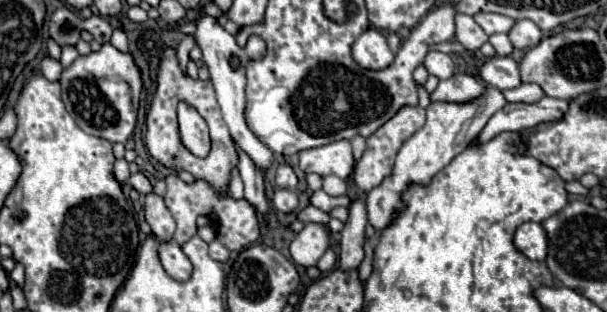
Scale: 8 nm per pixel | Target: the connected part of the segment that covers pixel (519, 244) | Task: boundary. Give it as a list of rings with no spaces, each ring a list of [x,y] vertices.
[[[528,221],[522,223],[516,233],[514,233],[514,247],[526,255],[528,259],[536,259],[536,261],[544,261],[546,259],[546,231],[542,229],[540,223]]]

